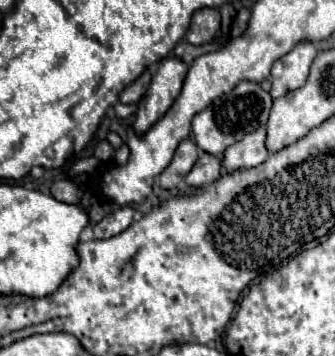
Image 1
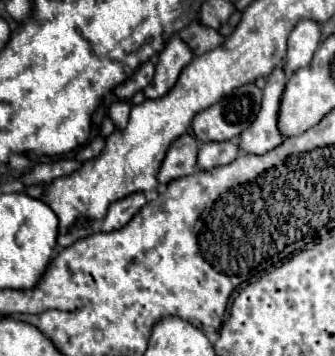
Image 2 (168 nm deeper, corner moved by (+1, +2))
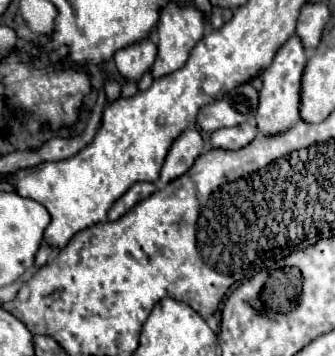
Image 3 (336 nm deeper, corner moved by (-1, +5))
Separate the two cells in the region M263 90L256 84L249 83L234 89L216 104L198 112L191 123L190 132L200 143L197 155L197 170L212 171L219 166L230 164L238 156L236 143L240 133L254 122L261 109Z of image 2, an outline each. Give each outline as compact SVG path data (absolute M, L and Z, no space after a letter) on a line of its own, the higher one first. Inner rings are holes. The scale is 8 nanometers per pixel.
M249 83L234 89L216 104L198 112L191 123L190 132L199 143L237 141L240 133L254 122L261 109L263 90L256 84Z
M235 141L201 143L197 155L197 170L212 171L230 164L238 156L239 147Z

